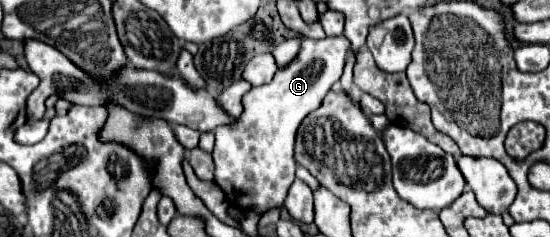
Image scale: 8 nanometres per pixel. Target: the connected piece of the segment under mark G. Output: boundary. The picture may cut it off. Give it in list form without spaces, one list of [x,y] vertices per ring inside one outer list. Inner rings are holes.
[[[346,36],[312,40],[304,38],[298,56],[284,68],[280,68],[270,84],[252,88],[242,98],[242,114],[232,124],[216,128],[216,146],[212,152],[216,172],[214,180],[242,210],[266,214],[274,208],[282,208],[286,192],[296,178],[294,138],[300,122],[306,114],[314,112],[326,92],[342,76],[346,52],[350,42]]]

